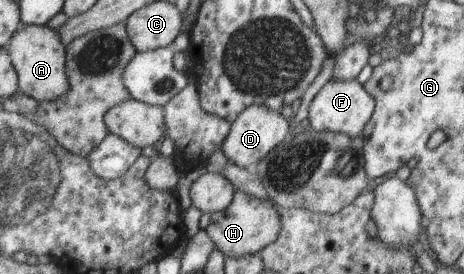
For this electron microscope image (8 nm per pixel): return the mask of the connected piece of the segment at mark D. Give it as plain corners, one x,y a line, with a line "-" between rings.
254,104
245,108
237,118
233,119
220,148
228,162
237,167
252,169
285,139
285,134
287,134
287,122
283,120
281,114
277,114
277,111
272,111
265,105

